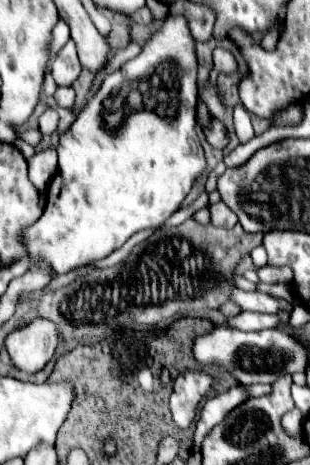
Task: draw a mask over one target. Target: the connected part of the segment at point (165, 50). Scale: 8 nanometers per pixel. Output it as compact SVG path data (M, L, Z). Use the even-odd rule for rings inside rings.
M167 16L163 28L161 28L155 36L151 36L151 38L147 40L147 44L143 46L141 54L139 54L137 58L125 62L125 64L119 68L119 76L117 76L117 72L109 74L109 76L103 80L103 86L99 88L99 92L97 92L97 94L87 102L87 106L77 114L77 118L75 118L75 122L69 126L69 130L63 132L63 134L59 136L59 148L57 148L57 152L59 152L59 170L57 170L57 172L59 172L59 174L53 176L53 180L51 180L51 184L49 184L49 188L47 188L47 206L45 206L45 212L43 212L43 216L41 216L33 226L29 226L29 228L23 232L23 238L25 238L25 242L27 242L27 252L29 252L29 256L37 256L37 252L39 252L39 254L43 254L43 256L51 262L51 266L53 266L55 272L69 272L69 270L73 270L73 268L79 268L79 266L85 266L85 264L91 264L91 262L97 262L97 260L107 258L113 250L121 248L135 232L141 232L141 230L157 230L157 228L161 228L161 226L181 208L181 202L183 202L185 196L189 194L193 182L195 182L195 180L205 172L205 168L207 168L205 152L203 152L203 146L201 146L201 142L199 142L199 136L197 136L197 132L195 132L195 102L197 102L197 78L195 78L195 74L197 74L195 40L193 40L193 36L191 36L191 32L189 32L189 28L187 28L187 22L185 22L183 16ZM159 66L171 66L171 68L179 74L179 80L181 80L183 76L189 74L189 92L187 92L183 86L179 86L179 90L177 90L179 106L177 106L177 110L175 110L175 118L173 118L173 120L171 120L171 118L161 118L161 116L157 116L155 112L143 110L143 112L131 114L131 116L123 122L123 126L119 126L117 130L113 130L113 132L111 132L111 130L105 130L105 128L103 128L103 120L101 120L103 100L109 98L111 94L115 94L115 92L121 88L119 84L123 84L123 82L139 80L139 78L151 78Z

